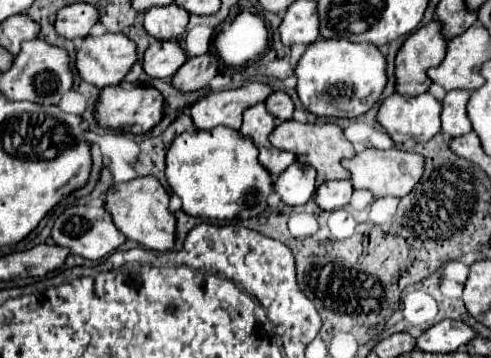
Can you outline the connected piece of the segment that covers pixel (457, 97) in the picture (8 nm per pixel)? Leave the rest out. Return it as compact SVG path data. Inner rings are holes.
M452 90L446 94L442 102L442 132L448 136L462 136L472 130L472 122L466 114L470 92L468 90Z

